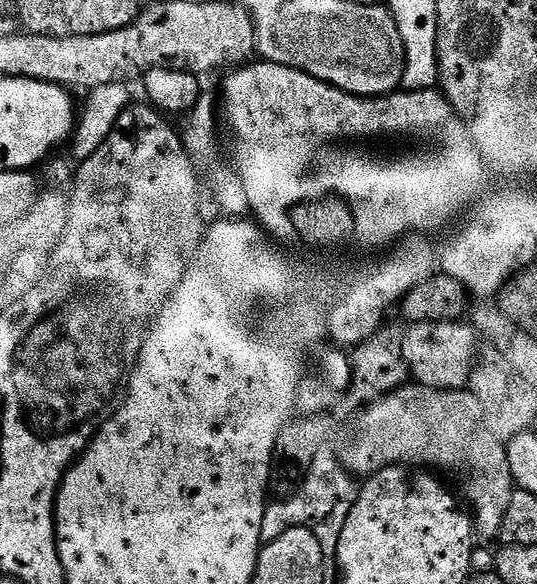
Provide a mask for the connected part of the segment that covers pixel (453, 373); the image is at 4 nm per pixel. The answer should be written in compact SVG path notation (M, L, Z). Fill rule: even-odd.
M423 322L411 324L404 329L403 358L409 367L410 377L423 386L439 390L465 388L469 375L479 356L479 336L468 323Z

